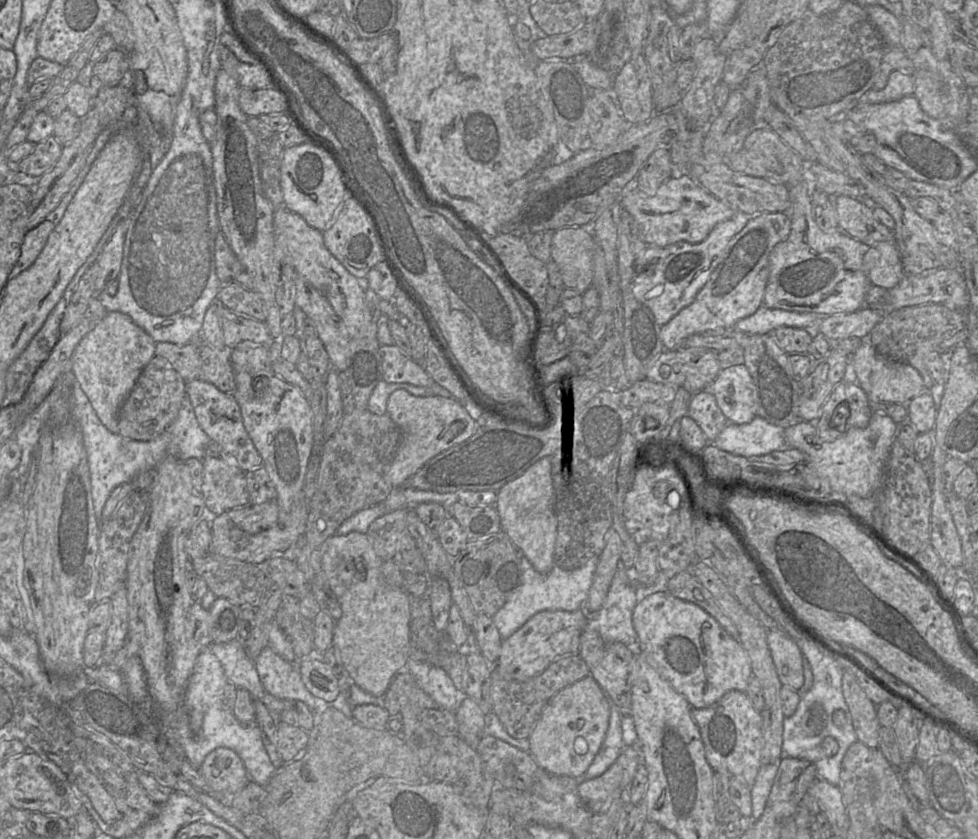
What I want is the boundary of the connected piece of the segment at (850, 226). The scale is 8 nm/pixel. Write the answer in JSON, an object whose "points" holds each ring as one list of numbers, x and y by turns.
{"points":[[848,196,836,198,835,211,842,232,868,247,895,240,894,232,875,218,869,202]]}

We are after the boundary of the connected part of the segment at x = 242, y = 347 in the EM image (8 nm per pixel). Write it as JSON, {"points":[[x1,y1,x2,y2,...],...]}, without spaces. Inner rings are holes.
{"points":[[241,342,230,350,234,372,246,372,253,377,252,388,255,394,263,394,265,391,261,378,256,378,257,376,275,375,272,363,276,357,279,357,279,349,269,349,253,342]]}

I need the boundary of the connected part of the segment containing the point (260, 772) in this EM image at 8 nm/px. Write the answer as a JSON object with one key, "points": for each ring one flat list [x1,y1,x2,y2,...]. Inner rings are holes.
{"points":[[211,645,203,649,196,659,189,678,183,705,176,712,176,730,180,737,180,744,185,751,186,758,195,769,200,768,205,757,214,749,225,747,233,750,243,761,250,780,265,787,276,768,264,747,258,725,240,723,233,711,224,707,222,698,228,683,224,669,212,652],[195,711,203,713,203,724,198,734,194,734,189,726,189,713]]}

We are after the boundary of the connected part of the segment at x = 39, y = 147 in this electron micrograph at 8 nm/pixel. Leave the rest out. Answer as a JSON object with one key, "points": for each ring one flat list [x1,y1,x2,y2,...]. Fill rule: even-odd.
{"points":[[52,135,37,143,34,151,18,163,17,170,40,178,54,167,61,156,62,148]]}

